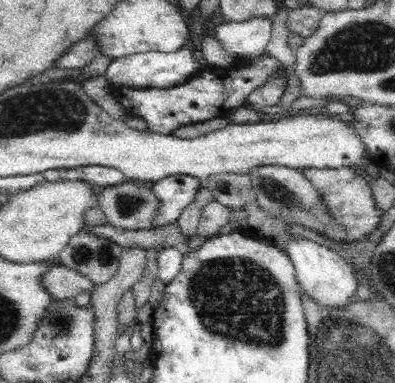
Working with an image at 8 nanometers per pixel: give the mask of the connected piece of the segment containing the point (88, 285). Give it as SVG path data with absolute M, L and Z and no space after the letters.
M64 265L50 266L42 275L41 283L46 292L58 301L73 300L83 293L91 296L96 286L77 270Z

